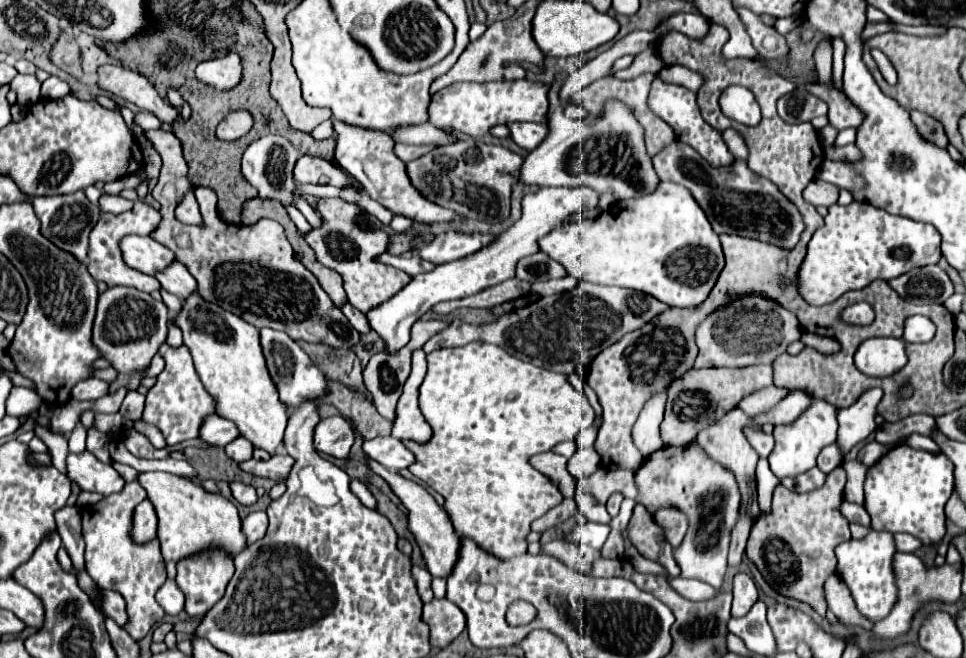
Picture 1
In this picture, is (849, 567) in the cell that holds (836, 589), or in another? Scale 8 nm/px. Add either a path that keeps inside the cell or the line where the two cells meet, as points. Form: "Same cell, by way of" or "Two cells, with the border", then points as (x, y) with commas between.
Two cells, with the border (836, 574), (850, 589), (858, 610), (874, 623)

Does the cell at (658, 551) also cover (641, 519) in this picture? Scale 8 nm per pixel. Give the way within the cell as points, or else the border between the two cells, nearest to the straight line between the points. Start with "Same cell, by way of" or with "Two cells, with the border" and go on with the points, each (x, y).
Same cell, by way of (646, 535)

